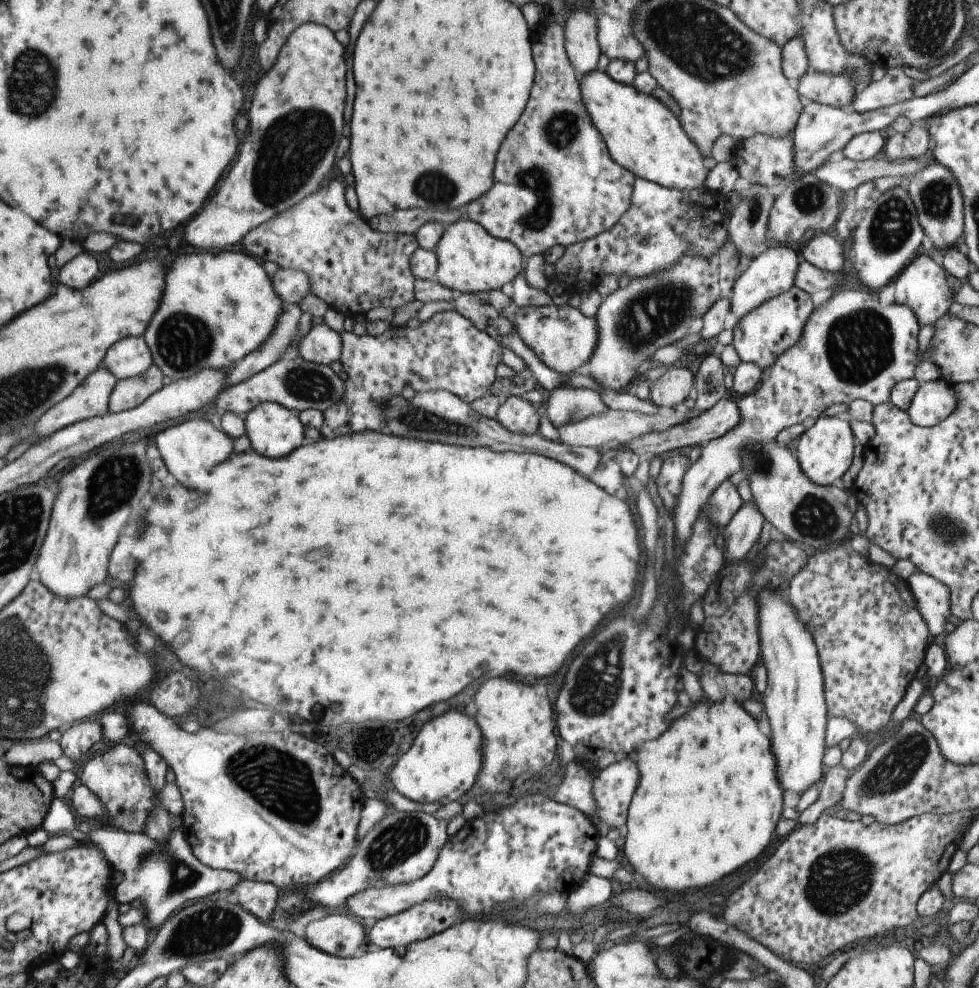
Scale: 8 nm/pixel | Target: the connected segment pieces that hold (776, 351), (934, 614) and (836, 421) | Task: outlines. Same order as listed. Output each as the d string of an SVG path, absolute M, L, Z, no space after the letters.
M795 285L787 292L765 300L753 310L746 312L732 328L732 345L743 362L755 363L762 371L786 348L800 339L808 314L814 309L813 300Z
M916 571L907 576L904 580L911 591L914 598L918 613L922 616L923 622L926 624L929 638L931 639L937 634L943 632L943 623L949 618L949 589L938 580L927 576L927 574Z
M818 417L815 424L805 429L797 437L795 458L801 472L813 483L819 486L833 484L841 478L851 464L853 458L853 433L849 428L847 417Z

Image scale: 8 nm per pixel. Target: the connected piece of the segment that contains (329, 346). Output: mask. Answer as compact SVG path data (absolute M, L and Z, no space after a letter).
M313 322L313 326L298 340L298 356L303 360L329 365L340 355L340 336L323 322Z

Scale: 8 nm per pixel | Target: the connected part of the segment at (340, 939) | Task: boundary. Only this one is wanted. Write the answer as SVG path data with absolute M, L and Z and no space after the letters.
M333 913L305 926L307 942L328 955L355 957L364 950L367 926L349 914Z

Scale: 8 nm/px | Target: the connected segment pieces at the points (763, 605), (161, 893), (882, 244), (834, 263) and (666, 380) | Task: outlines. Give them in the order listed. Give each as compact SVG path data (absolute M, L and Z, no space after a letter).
M763 589L758 594L758 633L761 658L766 670L766 687L762 694L764 706L763 730L768 736L769 752L775 763L776 777L782 790L801 794L809 786L818 784L823 776L822 758L826 744L826 704L822 691L822 676L818 663L818 654L806 625L804 625L788 604L785 604L777 589Z
M93 825L84 833L74 833L74 838L75 840L89 839L92 843L95 843L102 850L107 862L110 862L112 870L123 874L121 882L116 884L115 888L113 888L114 900L117 904L130 904L130 902L139 898L139 900L141 900L141 909L144 910L146 915L145 928L150 930L150 932L158 928L165 919L169 918L173 912L183 907L186 902L205 899L211 892L218 891L222 895L227 891L231 891L235 885L245 881L244 878L235 871L212 869L201 864L190 851L181 828L174 829L172 826L170 835L161 843L149 840L149 838L145 836L145 833L129 833L121 829L97 825Z
M895 185L882 192L865 209L863 218L852 230L853 266L859 280L877 292L887 282L893 281L896 274L917 255L923 232L915 207L905 185Z
M832 232L819 233L805 241L801 256L809 264L826 271L841 271L843 268L843 246Z
M669 366L661 376L651 382L649 401L655 409L671 409L689 396L693 381L693 374L685 367Z

